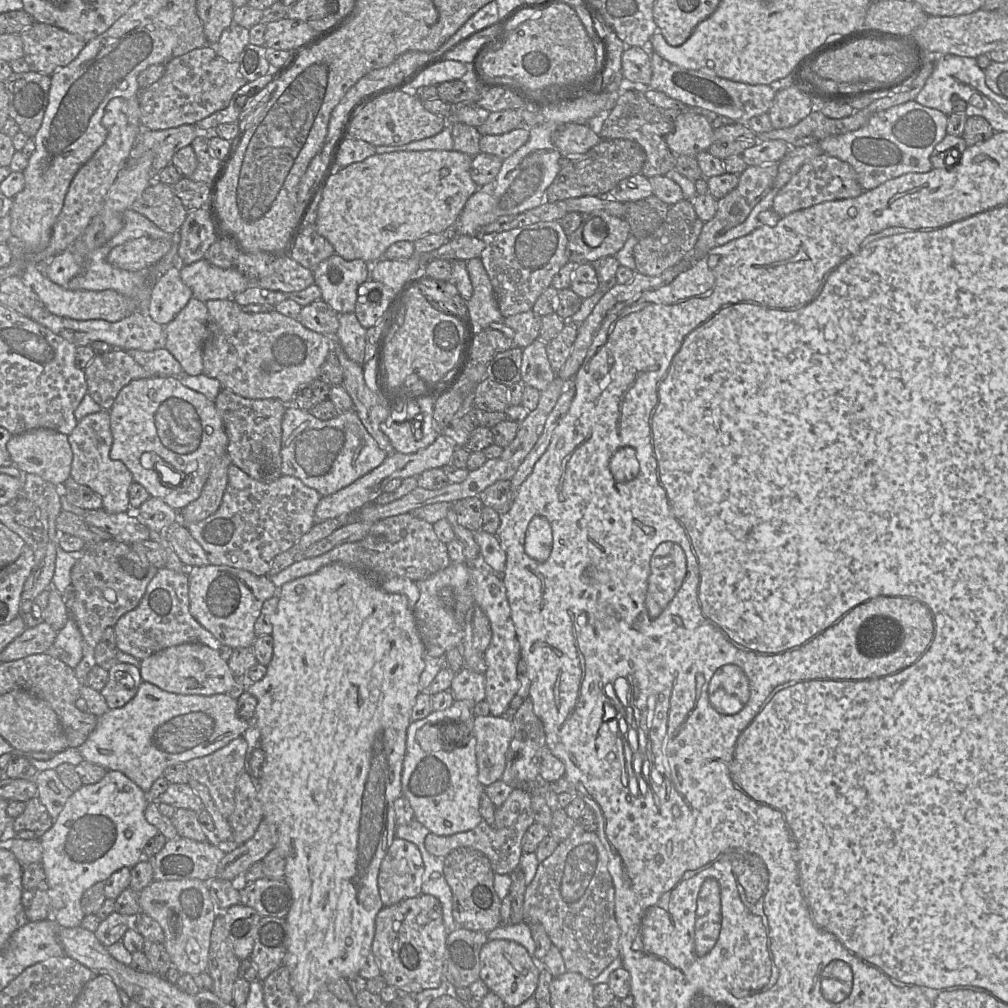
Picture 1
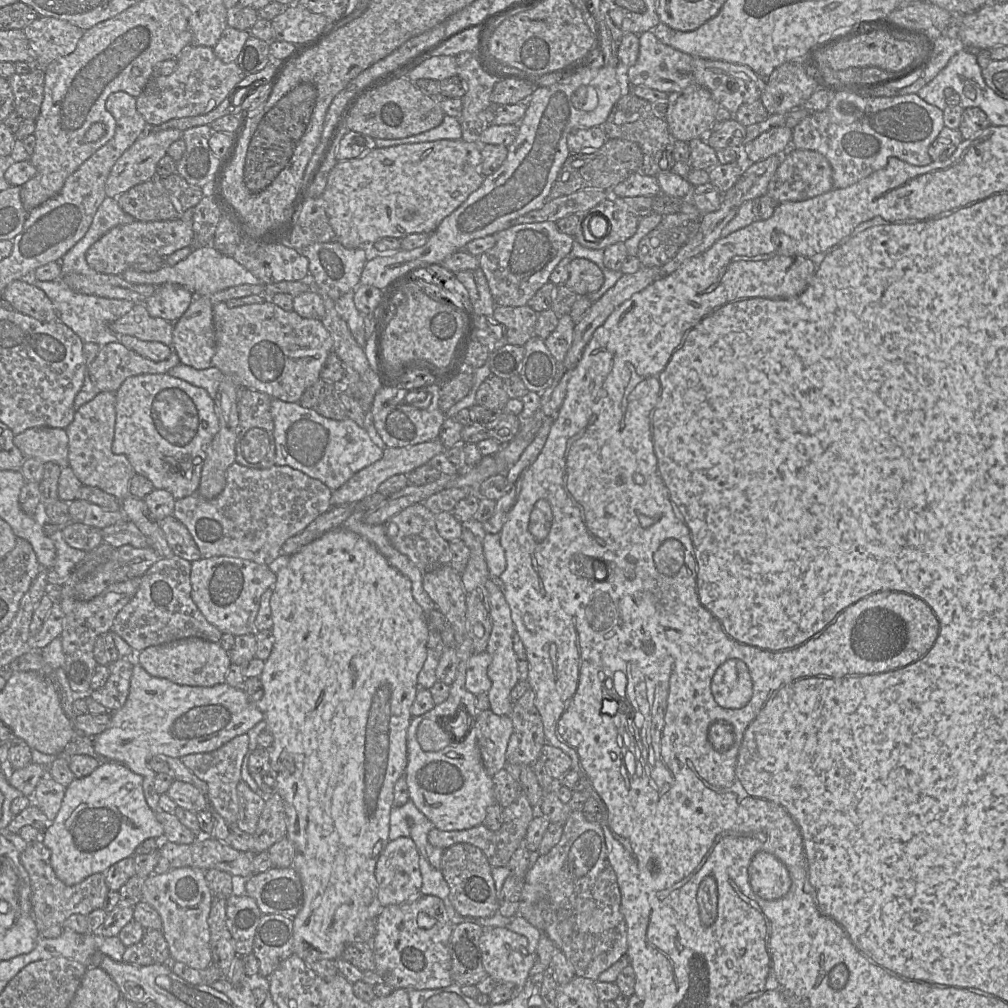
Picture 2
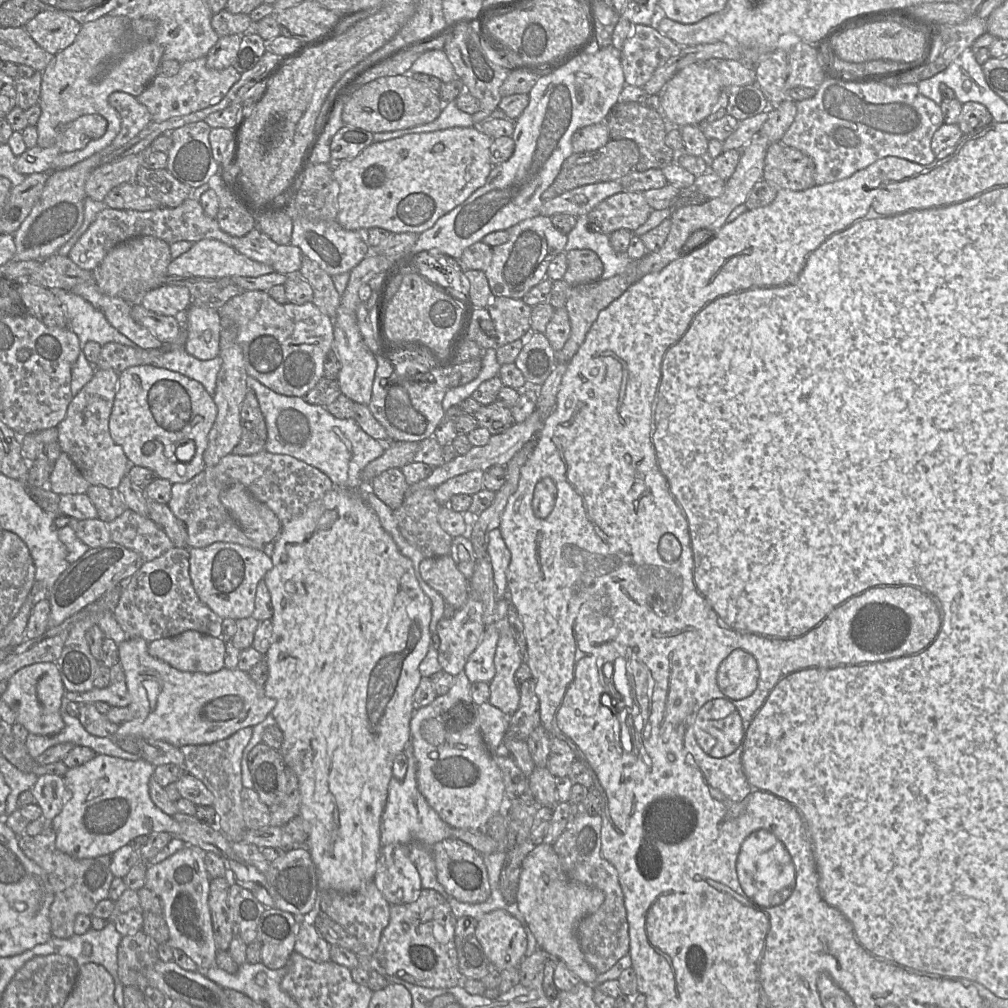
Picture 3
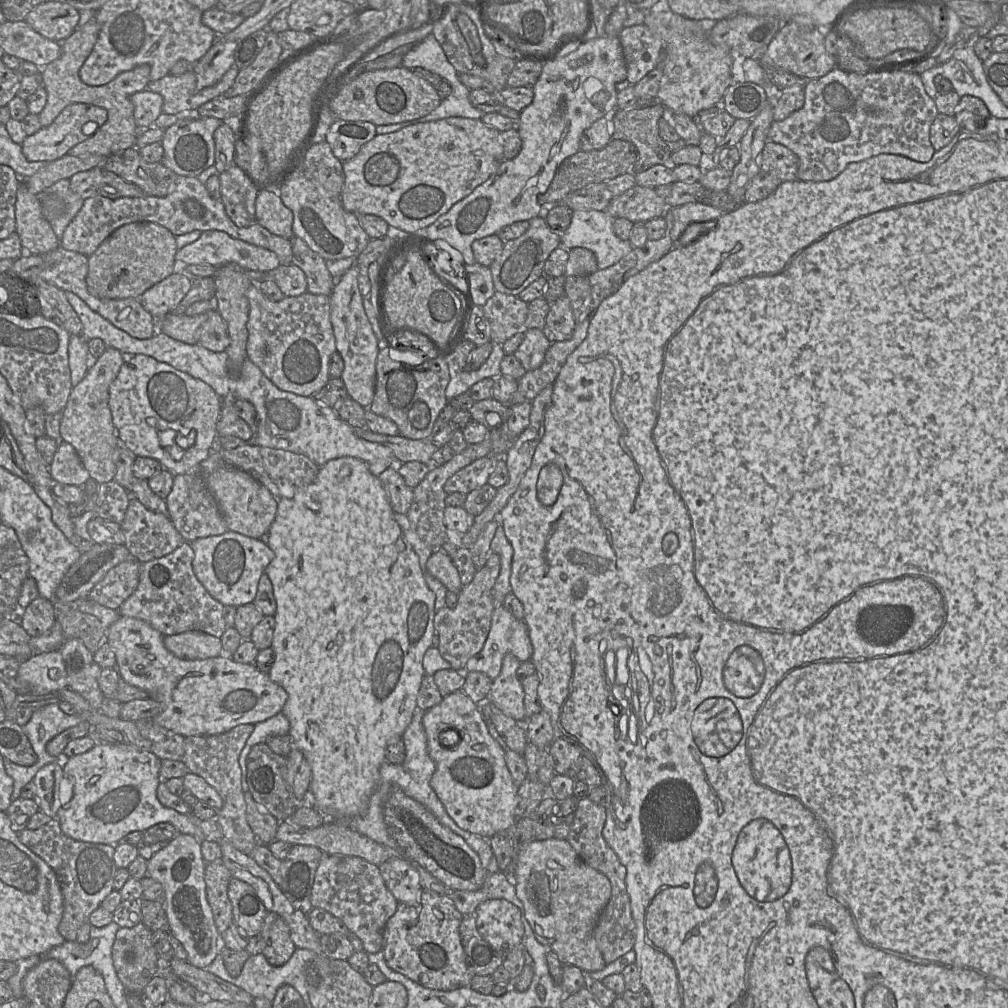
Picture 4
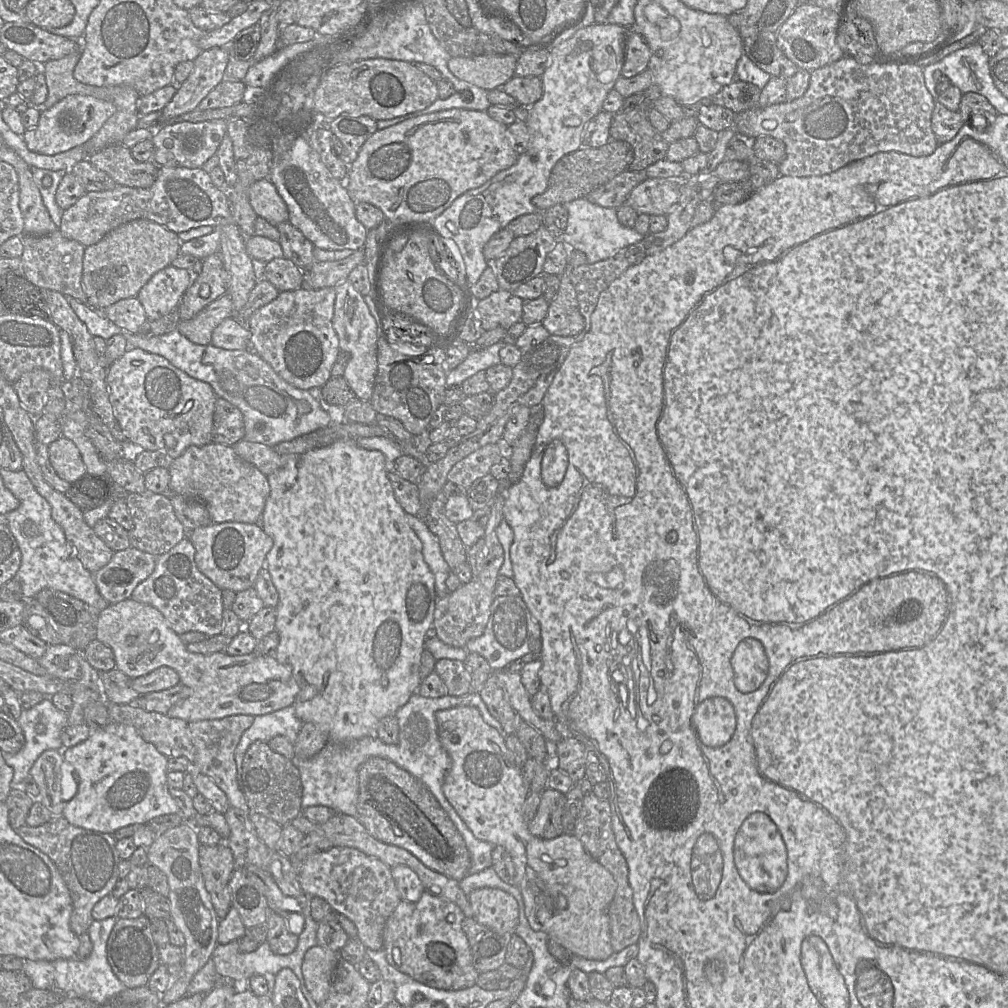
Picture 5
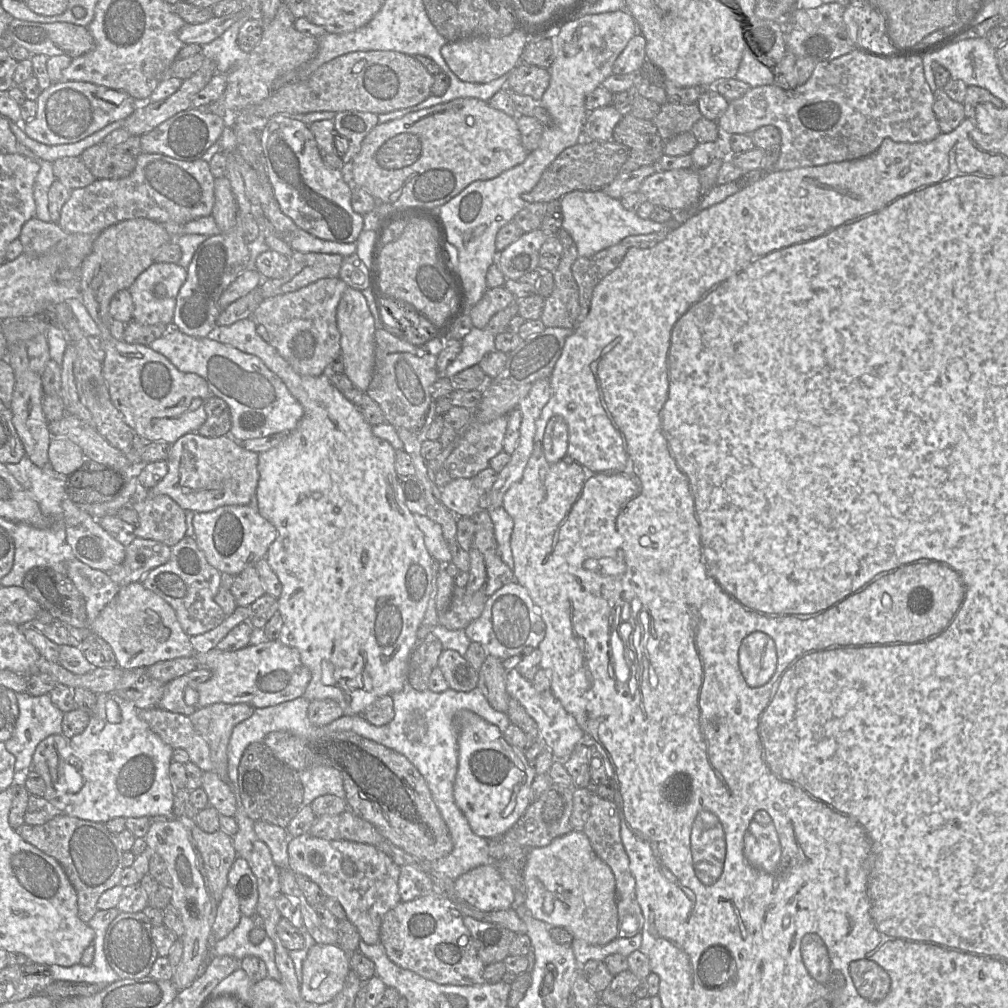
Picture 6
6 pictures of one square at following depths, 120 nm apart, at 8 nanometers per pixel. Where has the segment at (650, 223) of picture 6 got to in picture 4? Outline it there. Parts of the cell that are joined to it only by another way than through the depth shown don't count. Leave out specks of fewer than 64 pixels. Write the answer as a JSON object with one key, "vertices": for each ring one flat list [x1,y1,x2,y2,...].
{"vertices":[[575,210,569,227,561,235,561,246,570,250,582,247,591,250,597,258,598,269,605,269,619,262,632,251,629,240,620,239,613,228,614,218,605,211]]}

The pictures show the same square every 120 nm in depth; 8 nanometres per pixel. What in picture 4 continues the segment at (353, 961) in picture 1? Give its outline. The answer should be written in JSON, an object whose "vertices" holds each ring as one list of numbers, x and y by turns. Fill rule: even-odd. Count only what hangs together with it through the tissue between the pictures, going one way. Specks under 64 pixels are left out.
{"vertices":[[346,456,329,460,320,467,313,483,298,489,291,499,279,498,277,504,276,517,267,533,268,546,274,552,274,558,264,572,271,581,276,601,276,612,273,615,275,626,270,646,275,659,268,675,288,695,281,713,289,721,288,735,294,747,303,752,311,767,311,806,321,812,327,820,347,821,346,819,360,816,367,811,370,798,380,780,380,767,386,761,386,748,402,739,404,731,412,721,417,708,418,691,425,676,423,657,426,650,432,646,432,637,435,633,435,594,426,584,418,555,405,539,393,517,394,511,378,477,369,471,367,463,361,459],[187,631,164,636,164,646,176,657,201,660,223,654,221,639,202,631]]}

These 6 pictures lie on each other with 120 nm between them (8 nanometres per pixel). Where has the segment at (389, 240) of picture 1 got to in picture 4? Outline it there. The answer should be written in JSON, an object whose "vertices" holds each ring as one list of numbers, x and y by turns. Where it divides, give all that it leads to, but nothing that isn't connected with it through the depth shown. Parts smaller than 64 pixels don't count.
{"vertices":[[448,117,418,123,392,133,376,135,361,147,356,156,342,161,345,182,341,202,349,212,383,218,392,228,392,233,418,237,455,203,493,175,503,161,500,132,481,119]]}

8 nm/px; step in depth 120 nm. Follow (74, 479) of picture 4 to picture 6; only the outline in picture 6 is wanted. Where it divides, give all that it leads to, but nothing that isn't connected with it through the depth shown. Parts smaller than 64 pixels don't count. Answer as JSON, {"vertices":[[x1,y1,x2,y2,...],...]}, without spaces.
{"vertices":[[52,438,48,457,53,470,66,477,78,470,87,460,81,449,66,438]]}

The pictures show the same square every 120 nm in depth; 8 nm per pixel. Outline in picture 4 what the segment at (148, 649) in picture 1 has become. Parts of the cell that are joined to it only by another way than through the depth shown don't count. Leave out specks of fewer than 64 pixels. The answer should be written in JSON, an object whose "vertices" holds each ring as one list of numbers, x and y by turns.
{"vertices":[[183,542,166,556,140,563,138,585,117,609,119,614,141,619,163,636,202,631,221,638,226,630,224,605,214,599,195,576,193,558,190,543]]}

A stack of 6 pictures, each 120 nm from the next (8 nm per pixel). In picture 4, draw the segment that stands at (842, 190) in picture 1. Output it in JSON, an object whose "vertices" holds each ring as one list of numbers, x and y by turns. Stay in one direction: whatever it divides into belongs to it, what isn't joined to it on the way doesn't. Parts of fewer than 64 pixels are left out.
{"vertices":[[767,141,761,153,761,170,781,182,798,180,799,159,786,146]]}

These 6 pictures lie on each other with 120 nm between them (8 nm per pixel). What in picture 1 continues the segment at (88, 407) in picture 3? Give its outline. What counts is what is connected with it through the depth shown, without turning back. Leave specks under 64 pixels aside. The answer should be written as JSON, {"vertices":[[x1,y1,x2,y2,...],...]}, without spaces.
{"vertices":[[100,410,86,415,68,435,68,441,73,453,71,478,96,492,103,501,102,509,105,511,113,514,128,511,130,509,128,490,133,478,124,463,110,457,113,437,109,411]]}

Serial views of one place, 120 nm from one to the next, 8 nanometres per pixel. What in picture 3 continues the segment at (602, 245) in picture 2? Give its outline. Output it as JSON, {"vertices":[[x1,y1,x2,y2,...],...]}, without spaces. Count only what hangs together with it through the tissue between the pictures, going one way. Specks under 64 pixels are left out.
{"vertices":[[620,192,587,214,589,229,609,236,618,229,633,232,646,222,652,211,643,192]]}

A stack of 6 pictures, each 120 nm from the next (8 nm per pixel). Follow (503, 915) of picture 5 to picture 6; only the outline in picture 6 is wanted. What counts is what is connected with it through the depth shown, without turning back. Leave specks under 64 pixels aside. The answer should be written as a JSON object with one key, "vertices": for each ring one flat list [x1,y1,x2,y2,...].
{"vertices":[[494,862,475,867,454,880,457,898,480,911,491,912,513,907,514,893]]}

